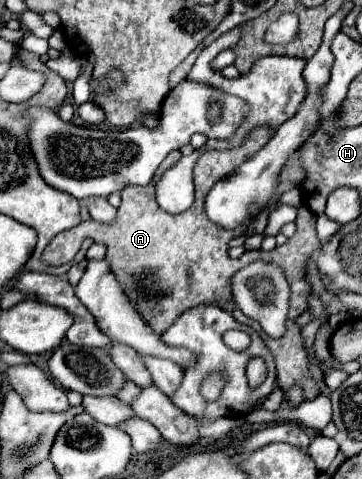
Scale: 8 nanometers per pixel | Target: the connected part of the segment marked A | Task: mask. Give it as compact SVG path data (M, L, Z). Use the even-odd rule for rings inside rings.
M260 125L256 129L250 131L250 135L246 137L246 141L234 149L226 149L226 151L206 151L204 155L200 155L200 159L194 165L194 187L196 187L196 201L190 209L186 209L184 213L178 215L170 215L164 213L160 209L160 205L156 203L154 197L154 187L156 181L164 175L166 169L174 167L180 159L180 151L172 151L160 165L160 173L156 175L156 179L146 185L146 187L126 187L122 191L122 203L118 207L116 219L112 223L98 223L98 221L84 221L68 231L62 231L60 235L56 235L48 244L44 253L42 253L42 261L46 265L64 265L72 261L79 251L82 239L84 237L92 237L96 243L106 245L106 257L104 261L108 263L110 271L116 275L120 287L124 289L124 293L128 295L132 307L142 315L142 319L146 321L146 325L152 327L154 333L164 333L164 329L170 327L170 323L182 315L186 309L200 305L200 303L214 303L220 305L222 309L230 311L234 315L236 321L254 327L256 331L260 329L256 321L248 319L238 305L234 303L232 297L232 287L230 287L230 279L238 273L238 269L254 263L254 261L268 261L278 265L288 283L290 283L290 306L288 311L288 321L286 321L286 333L280 339L272 339L266 333L260 333L260 337L264 339L264 343L268 345L268 349L272 351L274 363L276 363L276 375L278 375L278 385L286 391L292 385L300 383L306 391L306 399L314 399L320 391L318 385L310 379L308 373L308 357L306 357L306 349L300 337L300 327L294 325L294 317L298 317L302 311L308 307L307 298L310 293L310 285L304 279L306 275L306 263L312 257L314 251L320 249L318 239L316 239L316 215L311 212L307 206L300 208L296 217L296 232L285 244L277 246L270 252L264 251L246 251L240 259L230 259L228 255L228 241L234 237L244 235L244 229L224 229L220 225L214 225L204 211L204 201L206 195L210 193L210 189L224 177L228 177L234 169L238 169L244 161L248 161L248 157L252 157L254 153L258 153L258 149L262 149L272 137L274 137L274 129ZM144 285L148 291L154 291L152 295L144 295Z

